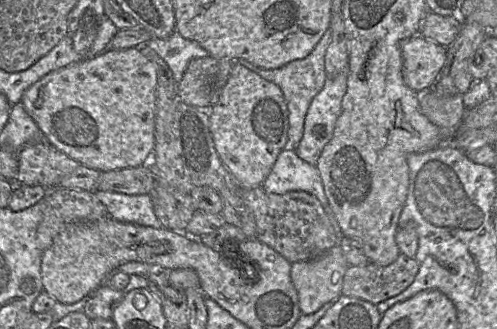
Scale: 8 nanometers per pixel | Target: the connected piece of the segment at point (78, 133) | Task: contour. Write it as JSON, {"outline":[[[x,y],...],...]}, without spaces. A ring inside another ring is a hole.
{"outline":[[[138,48],[101,54],[52,71],[31,85],[21,105],[48,143],[100,173],[147,166],[154,148],[154,64]]]}

